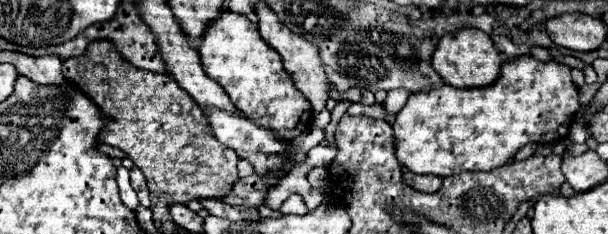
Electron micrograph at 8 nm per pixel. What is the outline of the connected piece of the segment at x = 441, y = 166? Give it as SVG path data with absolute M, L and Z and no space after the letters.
M518 56L514 60L508 60L502 64L500 68L500 76L498 80L494 80L492 84L488 86L482 86L482 88L454 88L450 84L444 84L440 86L438 90L430 90L430 92L418 92L418 94L412 94L406 102L406 106L396 114L396 120L392 124L394 128L394 138L396 138L396 158L400 164L404 164L408 170L412 170L414 174L434 174L434 176L440 176L440 178L446 178L446 176L452 176L452 174L460 174L464 170L494 170L494 168L500 168L504 166L522 146L530 144L530 142L536 142L536 144L550 144L550 142L558 142L562 138L568 136L570 132L570 124L576 116L576 112L580 110L580 100L578 100L578 88L574 86L572 82L572 76L570 76L570 68L566 64L560 64L556 60L548 60L548 62L540 62L532 56Z

